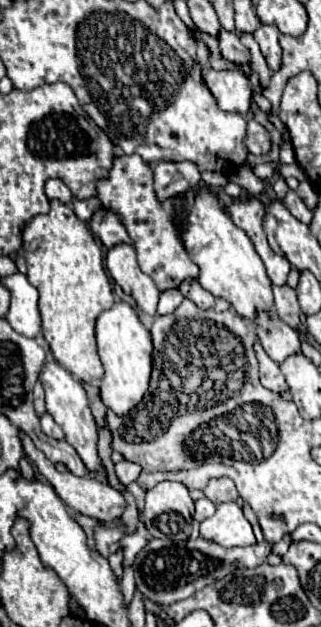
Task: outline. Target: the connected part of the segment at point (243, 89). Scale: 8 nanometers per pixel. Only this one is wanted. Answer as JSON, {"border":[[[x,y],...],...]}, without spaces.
{"border":[[[209,69],[205,83],[223,111],[247,115],[253,103],[251,83],[241,71],[215,71]]]}

